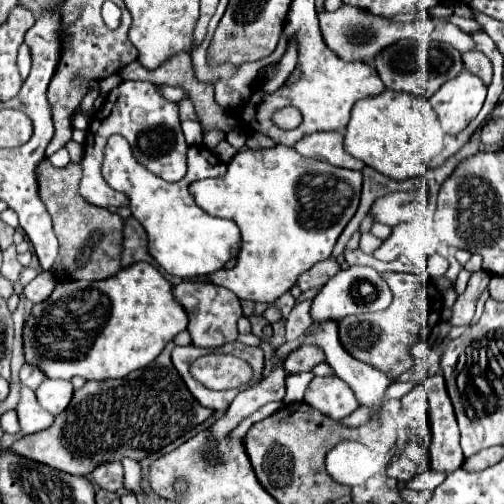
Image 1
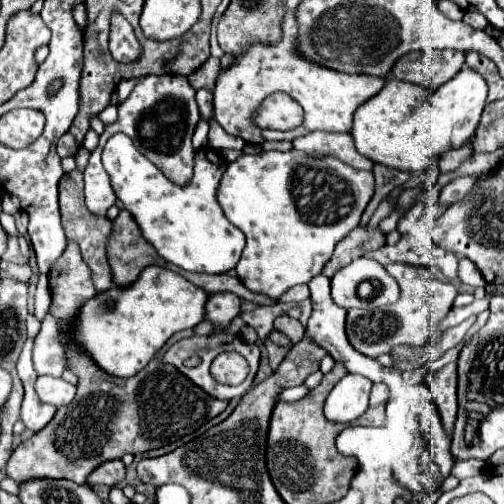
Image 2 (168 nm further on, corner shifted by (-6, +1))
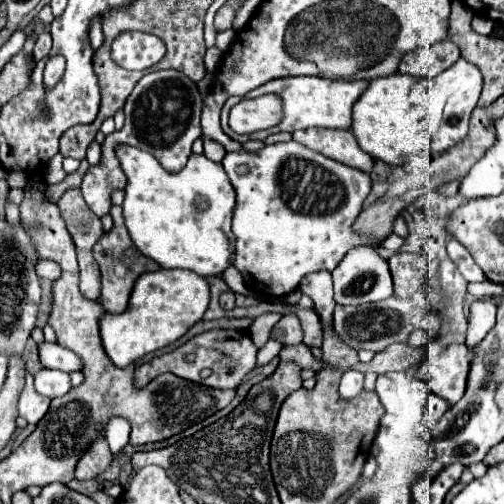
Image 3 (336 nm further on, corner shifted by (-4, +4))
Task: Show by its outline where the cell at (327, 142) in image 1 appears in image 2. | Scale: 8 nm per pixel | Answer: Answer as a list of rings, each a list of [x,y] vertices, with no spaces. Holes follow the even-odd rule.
[[[309,132],[301,138],[295,138],[293,146],[309,156],[335,156],[341,162],[345,162],[357,170],[371,170],[373,168],[373,162],[357,152],[351,134]]]

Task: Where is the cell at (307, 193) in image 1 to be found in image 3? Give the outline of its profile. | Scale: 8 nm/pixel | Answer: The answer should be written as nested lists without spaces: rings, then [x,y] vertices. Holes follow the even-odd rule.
[[[297,141],[265,145],[259,153],[245,149],[227,153],[223,167],[237,193],[233,209],[233,233],[235,233],[235,261],[245,283],[259,293],[269,291],[269,297],[283,297],[297,289],[299,281],[315,271],[333,271],[343,255],[359,245],[351,225],[359,215],[365,197],[371,191],[371,179],[367,173],[341,165],[321,153],[307,149]]]

